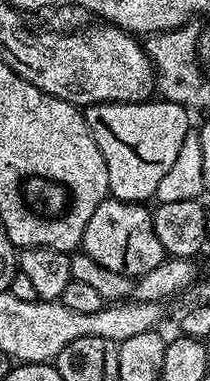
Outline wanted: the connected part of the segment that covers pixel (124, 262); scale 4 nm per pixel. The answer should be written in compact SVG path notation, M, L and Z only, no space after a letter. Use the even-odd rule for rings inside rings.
M111 198L103 200L98 210L94 210L90 222L86 222L82 250L94 258L98 266L106 266L106 270L115 270L133 278L150 274L154 266L166 259L162 242L158 242L158 234L154 230L151 211L143 203L132 204Z

